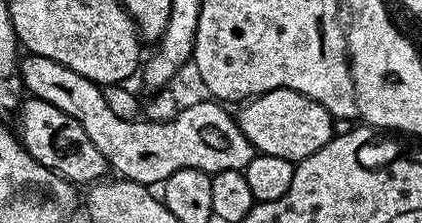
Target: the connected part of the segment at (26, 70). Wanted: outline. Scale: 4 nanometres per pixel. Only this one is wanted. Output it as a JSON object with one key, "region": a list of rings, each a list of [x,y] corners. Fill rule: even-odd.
{"region":[[[38,54],[22,57],[20,64],[26,91],[34,98],[47,100],[47,104],[55,104],[55,108],[67,116],[79,120],[79,124],[83,124],[83,132],[91,136],[91,144],[95,144],[105,158],[108,169],[130,182],[152,187],[153,182],[164,183],[165,179],[183,168],[195,168],[212,176],[220,170],[244,172],[247,164],[251,164],[255,153],[251,140],[247,140],[236,117],[232,113],[229,115],[220,101],[182,105],[177,115],[166,122],[128,122],[107,108],[104,89],[96,82],[79,76],[79,72],[71,72],[71,68]]]}

